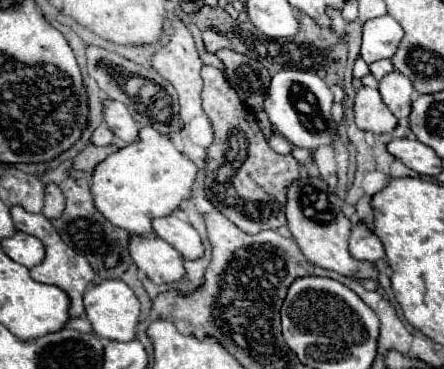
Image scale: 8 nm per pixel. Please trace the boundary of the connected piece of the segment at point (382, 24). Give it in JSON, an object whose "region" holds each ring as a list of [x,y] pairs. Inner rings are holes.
{"region":[[[379,16],[363,24],[361,58],[371,64],[383,58],[393,58],[399,42],[403,40],[403,28],[391,16]]]}

